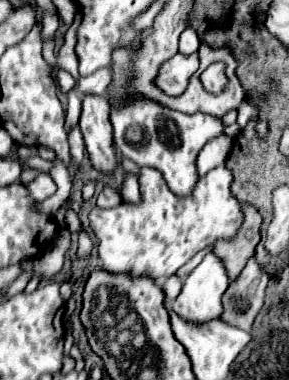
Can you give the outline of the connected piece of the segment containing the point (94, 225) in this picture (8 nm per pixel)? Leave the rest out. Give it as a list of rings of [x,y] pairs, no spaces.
[[[221,165],[197,181],[193,197],[175,197],[157,169],[143,167],[139,173],[141,201],[123,201],[113,209],[93,207],[89,213],[91,229],[97,237],[97,253],[101,267],[113,273],[149,275],[161,279],[177,273],[195,253],[209,247],[215,239],[233,237],[237,233],[243,213],[239,201],[231,193],[231,171]]]

